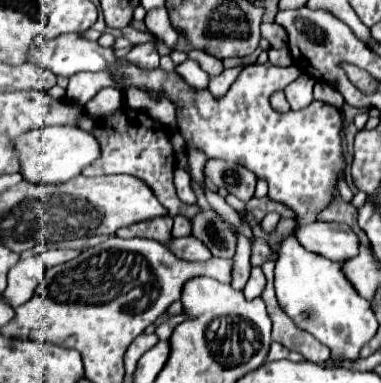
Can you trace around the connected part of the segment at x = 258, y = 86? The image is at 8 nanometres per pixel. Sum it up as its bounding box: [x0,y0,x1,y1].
[32,35,346,227]

